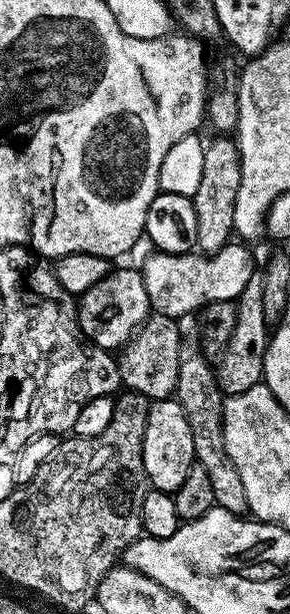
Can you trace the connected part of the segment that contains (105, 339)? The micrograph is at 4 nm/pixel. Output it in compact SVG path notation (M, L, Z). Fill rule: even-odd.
M114 267L102 280L95 282L91 290L87 290L80 296L77 305L77 321L81 333L86 340L106 350L124 348L149 315L151 309L147 298L147 286L136 267Z

